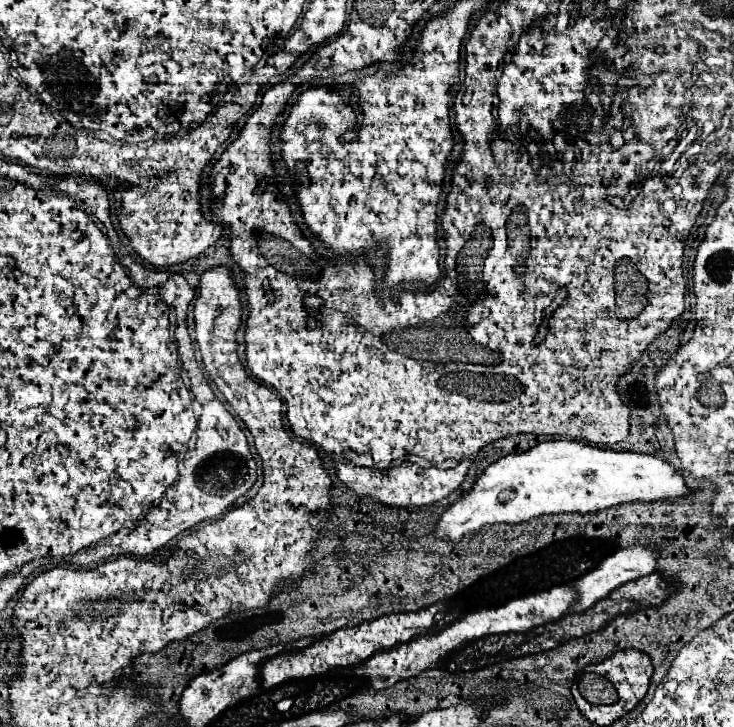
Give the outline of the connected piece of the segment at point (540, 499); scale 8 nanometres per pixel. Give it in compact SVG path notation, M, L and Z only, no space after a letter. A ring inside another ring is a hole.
M576 440L540 442L522 454L490 464L470 492L452 504L436 524L436 536L458 542L464 534L498 522L526 522L544 514L596 512L620 504L660 502L692 494L680 470L652 454L614 452Z

